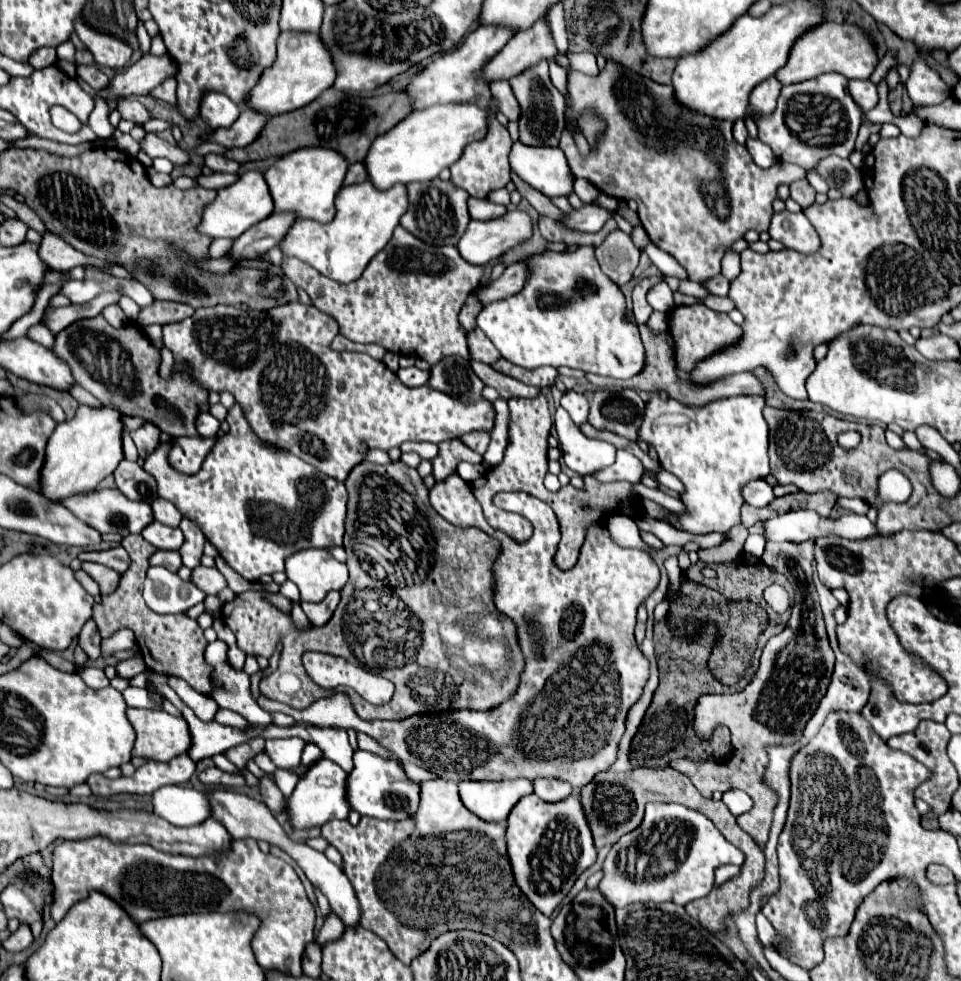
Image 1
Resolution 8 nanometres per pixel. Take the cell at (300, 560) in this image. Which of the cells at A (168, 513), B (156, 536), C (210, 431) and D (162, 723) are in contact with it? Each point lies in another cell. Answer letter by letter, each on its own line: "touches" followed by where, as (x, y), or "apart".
A: apart
B: apart
C: apart
D: apart

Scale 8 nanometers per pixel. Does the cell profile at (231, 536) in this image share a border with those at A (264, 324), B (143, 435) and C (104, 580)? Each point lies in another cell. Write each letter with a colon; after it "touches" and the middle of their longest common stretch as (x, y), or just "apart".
A: touches (309, 463)
B: touches (153, 450)
C: apart

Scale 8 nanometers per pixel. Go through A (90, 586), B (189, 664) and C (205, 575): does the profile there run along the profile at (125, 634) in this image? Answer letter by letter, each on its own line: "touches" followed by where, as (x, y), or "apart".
A: apart
B: touches (124, 627)
C: apart

